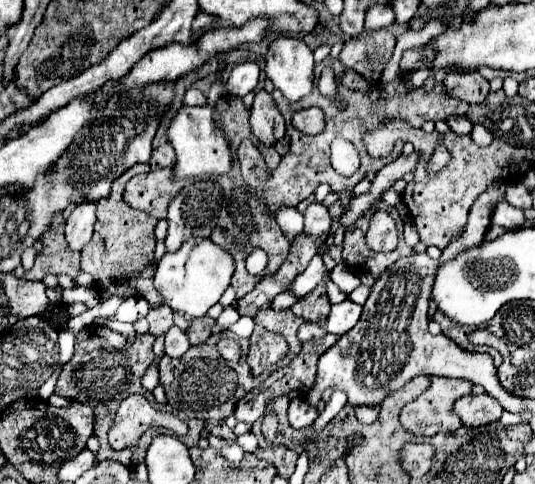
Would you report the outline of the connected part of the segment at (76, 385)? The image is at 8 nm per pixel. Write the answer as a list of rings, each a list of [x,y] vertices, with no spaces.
[[[87,326],[77,334],[75,354],[65,364],[65,368],[57,380],[57,386],[55,386],[55,394],[69,398],[69,400],[77,400],[77,402],[89,402],[89,406],[93,406],[95,436],[99,436],[99,442],[101,442],[97,460],[119,460],[127,466],[131,464],[131,448],[117,452],[111,448],[111,444],[107,440],[107,434],[115,420],[115,412],[123,398],[127,398],[131,394],[143,394],[143,396],[147,396],[147,400],[151,404],[161,408],[161,404],[155,402],[153,394],[141,386],[141,378],[155,358],[153,342],[155,342],[155,336],[149,332],[137,334],[133,338],[133,342],[127,342],[123,334],[103,328],[103,326]]]

